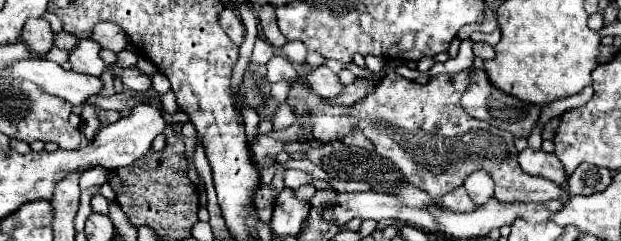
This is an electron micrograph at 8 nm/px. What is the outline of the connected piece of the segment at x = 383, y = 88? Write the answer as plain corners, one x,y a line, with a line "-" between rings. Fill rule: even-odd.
466,69
456,75
434,75
426,85
388,73
372,95
366,95
350,107
324,105
310,87
292,83
288,103
294,107
298,119
310,113
316,139
330,141
338,135
346,135
352,127
358,127
374,143
376,153
398,167
406,183
428,191
432,197
450,193
460,187
472,171
484,169
492,175
496,183
496,199
500,201
542,203
560,199
562,203
568,203
570,193
564,187
556,187
548,179
532,177
520,169
514,137
510,133
488,127
488,123
478,123
478,119
472,119
460,107
460,95
468,87
468,73
470,71

